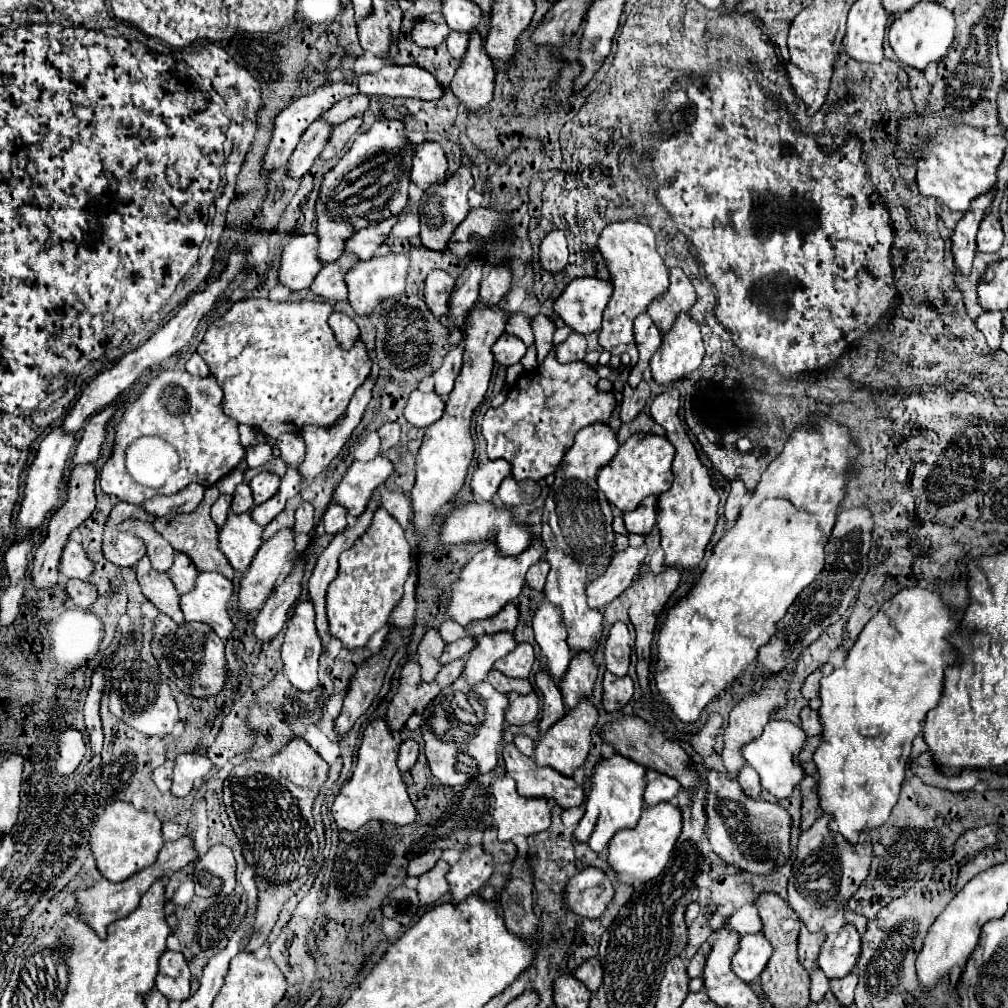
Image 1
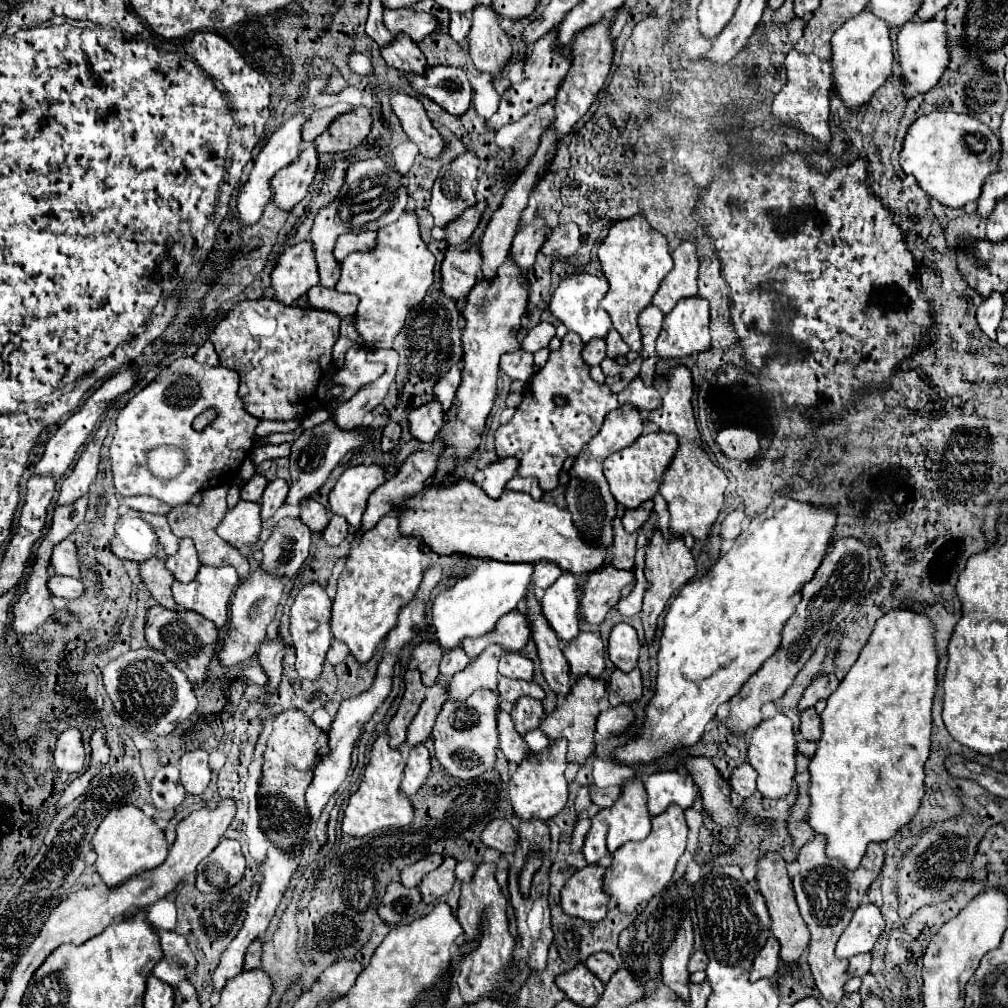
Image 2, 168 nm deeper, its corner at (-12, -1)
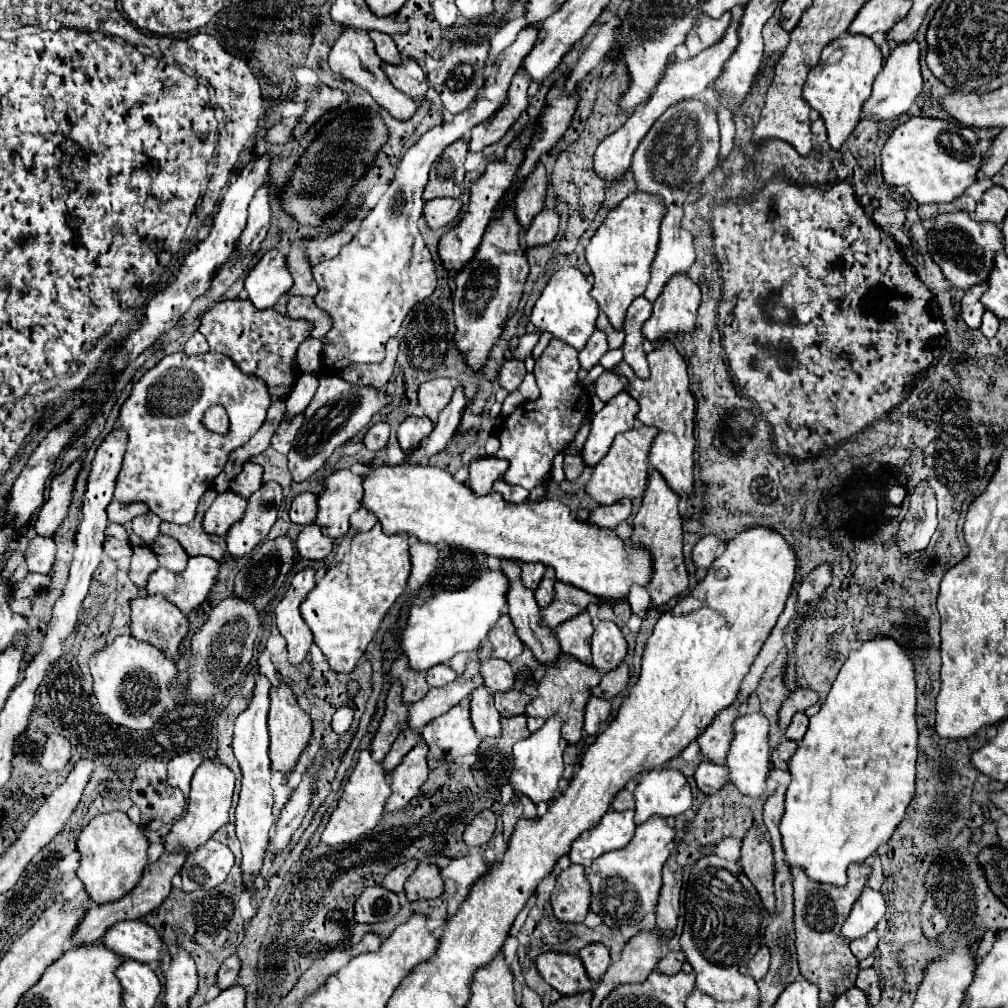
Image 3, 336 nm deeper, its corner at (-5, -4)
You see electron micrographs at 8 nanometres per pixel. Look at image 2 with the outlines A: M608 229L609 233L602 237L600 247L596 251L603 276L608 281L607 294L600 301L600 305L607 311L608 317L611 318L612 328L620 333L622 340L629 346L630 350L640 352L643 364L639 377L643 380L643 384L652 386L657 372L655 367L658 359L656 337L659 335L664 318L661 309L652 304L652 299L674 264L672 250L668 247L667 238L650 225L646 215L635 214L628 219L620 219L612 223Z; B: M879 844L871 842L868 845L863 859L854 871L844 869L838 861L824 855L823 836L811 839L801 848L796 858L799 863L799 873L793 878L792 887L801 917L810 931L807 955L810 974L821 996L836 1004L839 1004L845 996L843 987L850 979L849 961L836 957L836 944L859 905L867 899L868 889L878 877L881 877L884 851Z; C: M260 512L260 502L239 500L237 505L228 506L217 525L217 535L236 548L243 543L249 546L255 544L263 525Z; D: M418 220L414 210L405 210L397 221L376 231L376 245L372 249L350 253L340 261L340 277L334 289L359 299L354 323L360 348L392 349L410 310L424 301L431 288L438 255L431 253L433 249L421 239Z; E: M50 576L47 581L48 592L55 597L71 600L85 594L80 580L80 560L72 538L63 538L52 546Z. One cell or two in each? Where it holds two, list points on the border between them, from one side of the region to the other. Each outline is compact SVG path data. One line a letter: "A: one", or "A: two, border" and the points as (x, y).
A: two, border (651, 304), (647, 304), (637, 315), (637, 324), (641, 335), (640, 351)
B: one
C: one
D: one
E: two, border (51, 573), (65, 575), (79, 579)

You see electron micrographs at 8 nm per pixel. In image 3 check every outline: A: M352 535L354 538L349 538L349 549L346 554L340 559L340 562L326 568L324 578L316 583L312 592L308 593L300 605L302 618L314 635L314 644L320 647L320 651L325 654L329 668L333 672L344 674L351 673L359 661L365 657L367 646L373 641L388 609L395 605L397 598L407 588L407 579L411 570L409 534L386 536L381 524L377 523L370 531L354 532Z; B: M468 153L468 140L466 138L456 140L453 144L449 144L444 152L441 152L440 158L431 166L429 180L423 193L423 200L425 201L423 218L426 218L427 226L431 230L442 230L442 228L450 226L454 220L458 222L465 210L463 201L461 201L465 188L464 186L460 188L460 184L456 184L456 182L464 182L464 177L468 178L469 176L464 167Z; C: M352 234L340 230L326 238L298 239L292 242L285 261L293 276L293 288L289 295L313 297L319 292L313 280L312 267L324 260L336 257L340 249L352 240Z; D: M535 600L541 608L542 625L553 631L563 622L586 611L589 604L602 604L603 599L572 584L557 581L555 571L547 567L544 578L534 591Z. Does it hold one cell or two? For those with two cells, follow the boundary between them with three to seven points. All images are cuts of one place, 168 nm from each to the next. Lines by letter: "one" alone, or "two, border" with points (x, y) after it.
A: one
B: two, border (460, 199), (438, 197), (425, 202)
C: two, border (310, 240), (305, 244), (305, 254), (312, 266)
D: two, border (557, 581), (554, 585), (552, 601), (541, 609)

